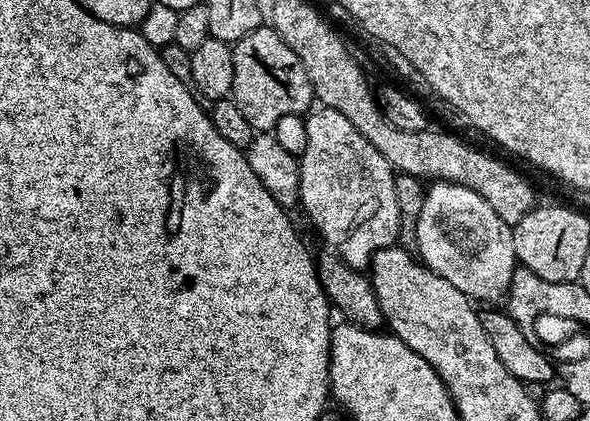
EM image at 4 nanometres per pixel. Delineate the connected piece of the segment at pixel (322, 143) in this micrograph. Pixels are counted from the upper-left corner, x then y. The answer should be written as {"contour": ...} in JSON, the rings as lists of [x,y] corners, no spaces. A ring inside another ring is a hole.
{"contour":[[[319,107],[305,117],[308,130],[308,146],[304,146],[299,163],[300,208],[310,215],[318,232],[327,240],[333,253],[348,267],[369,269],[370,260],[381,248],[392,248],[399,243],[402,218],[398,215],[396,202],[395,171],[390,163],[356,130],[356,126],[331,108]]]}

